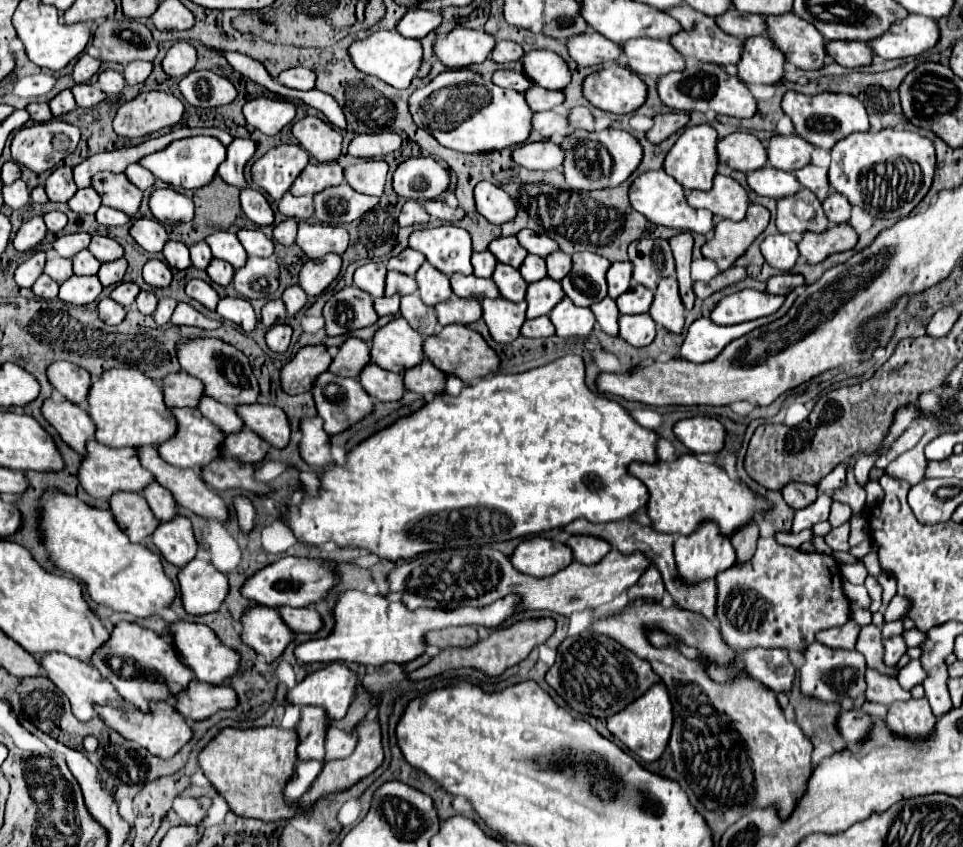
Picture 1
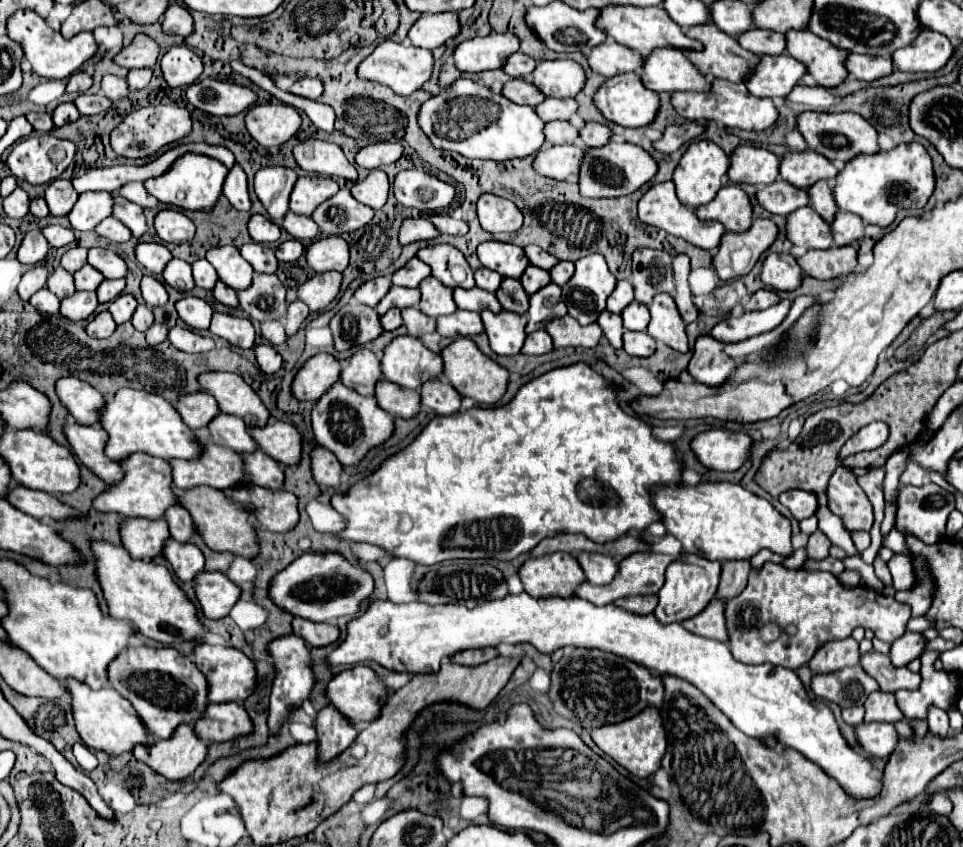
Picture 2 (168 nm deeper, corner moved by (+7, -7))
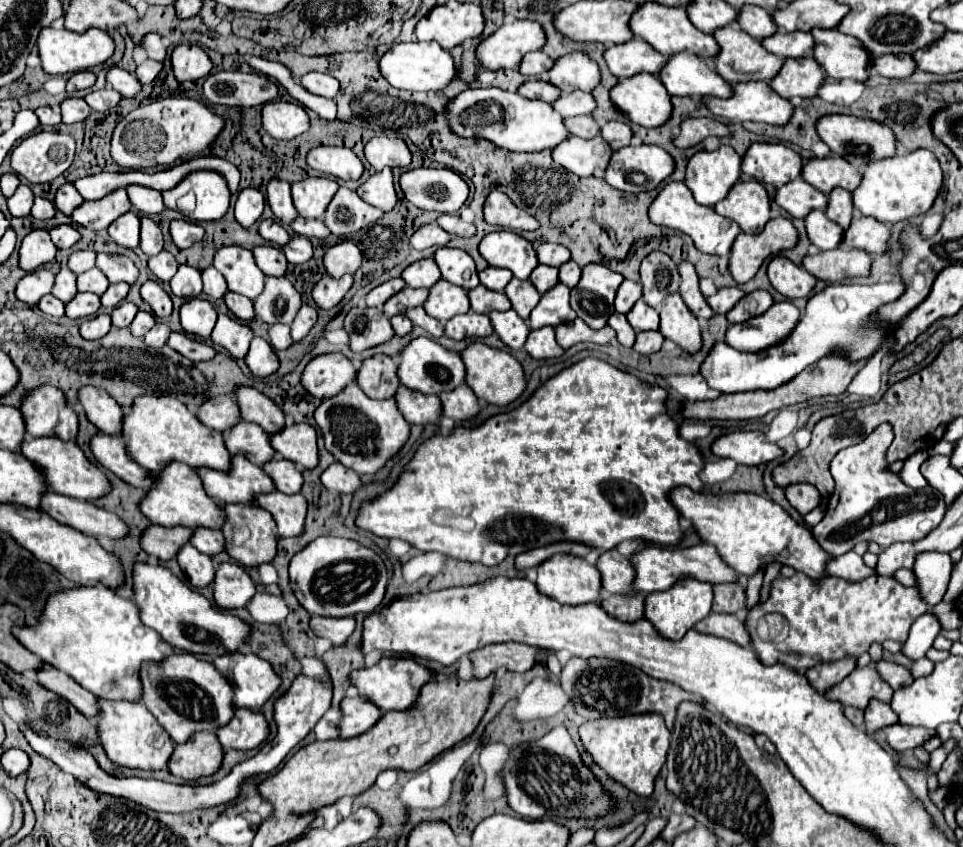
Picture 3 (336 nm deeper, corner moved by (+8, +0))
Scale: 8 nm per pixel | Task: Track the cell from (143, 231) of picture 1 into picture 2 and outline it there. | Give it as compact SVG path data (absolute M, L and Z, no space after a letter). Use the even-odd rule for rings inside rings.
M140 242L136 246L136 258L138 258L138 262L148 272L152 272L154 276L158 276L158 274L164 272L166 264L172 260L172 254L162 244L156 244L156 242Z

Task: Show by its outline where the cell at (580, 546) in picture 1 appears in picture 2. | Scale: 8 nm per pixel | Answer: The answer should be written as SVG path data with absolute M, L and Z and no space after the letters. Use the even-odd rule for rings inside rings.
M580 554L578 562L582 564L588 582L594 586L606 586L618 574L618 560L604 554Z

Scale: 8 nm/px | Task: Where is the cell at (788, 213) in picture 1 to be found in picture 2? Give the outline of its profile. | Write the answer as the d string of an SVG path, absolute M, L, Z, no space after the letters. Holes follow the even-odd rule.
M800 208L788 216L786 236L794 246L804 246L806 250L828 250L834 244L830 224L812 208Z

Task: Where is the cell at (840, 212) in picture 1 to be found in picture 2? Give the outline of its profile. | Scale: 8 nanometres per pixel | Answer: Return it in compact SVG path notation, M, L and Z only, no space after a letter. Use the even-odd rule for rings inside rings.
M838 212L838 220L832 224L834 246L848 246L864 238L864 222L848 212Z

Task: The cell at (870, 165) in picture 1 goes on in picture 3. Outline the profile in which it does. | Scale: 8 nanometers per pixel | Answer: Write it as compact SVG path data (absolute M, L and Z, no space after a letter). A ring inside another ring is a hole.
M915 149L901 157L893 155L885 161L873 161L865 167L861 185L851 193L853 207L861 215L875 217L881 223L897 223L901 219L929 211L941 189L941 167L937 157L927 149Z

